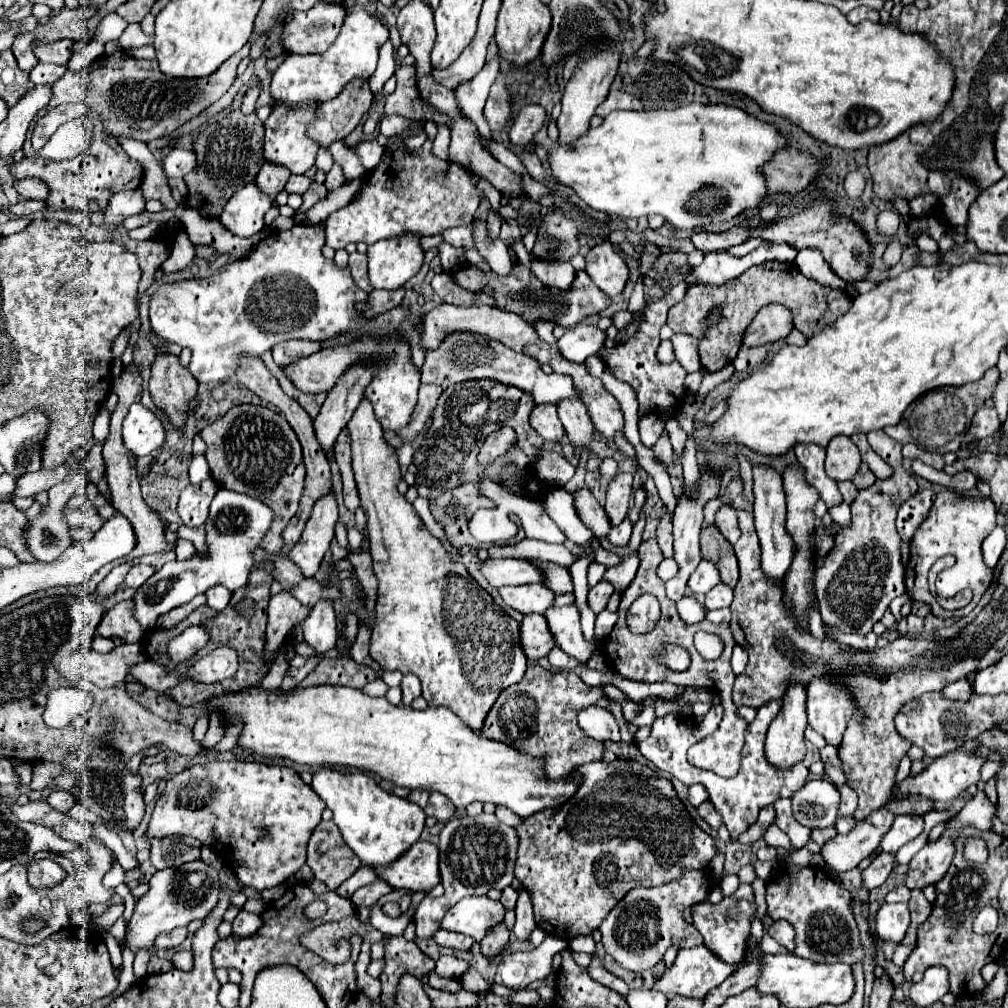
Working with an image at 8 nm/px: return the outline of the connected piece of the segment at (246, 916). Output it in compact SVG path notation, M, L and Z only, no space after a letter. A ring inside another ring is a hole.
M240 909L240 913L236 915L234 919L234 929L232 933L234 935L240 935L240 937L248 937L250 933L256 933L262 925L262 919L260 915L254 915L254 913L246 913L244 909Z

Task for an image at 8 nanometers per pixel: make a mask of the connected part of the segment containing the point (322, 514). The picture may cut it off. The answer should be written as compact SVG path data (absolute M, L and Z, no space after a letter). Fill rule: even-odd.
M328 493L320 497L312 509L312 515L304 527L300 541L288 553L288 557L298 563L306 577L314 577L324 553L334 539L334 527L338 521L338 503L336 495Z

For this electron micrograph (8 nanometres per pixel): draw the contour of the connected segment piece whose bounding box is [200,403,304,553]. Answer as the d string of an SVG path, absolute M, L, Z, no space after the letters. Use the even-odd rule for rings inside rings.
M248 403L232 407L224 417L206 425L200 431L200 437L208 445L206 461L218 487L258 497L274 509L274 525L272 531L266 533L262 549L278 553L282 547L280 533L286 527L286 521L294 517L304 487L302 447L294 429L290 429L286 419L276 409Z

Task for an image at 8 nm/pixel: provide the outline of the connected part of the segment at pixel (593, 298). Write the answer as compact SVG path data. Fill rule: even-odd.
M514 261L512 273L508 277L500 277L494 271L482 273L478 267L472 267L472 265L468 267L466 265L462 271L458 271L454 275L454 279L456 279L458 285L462 285L464 289L470 289L470 291L480 291L484 285L492 285L494 291L496 291L494 297L498 301L498 307L502 311L510 311L510 313L520 315L528 323L536 321L536 319L552 319L562 327L574 327L576 323L588 319L590 315L596 315L596 313L608 309L610 303L612 303L610 297L606 297L606 293L602 293L592 283L592 279L586 275L586 271L576 273L574 285L570 287L568 293L558 293L556 289L550 289L550 287L542 285L542 281L538 281L532 273L528 273L528 269L524 265L520 265L518 261Z

